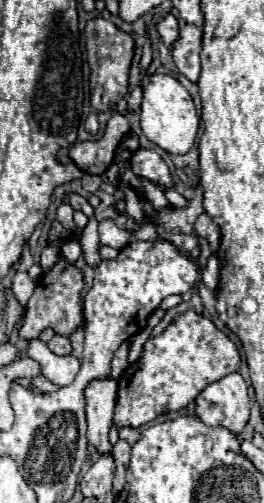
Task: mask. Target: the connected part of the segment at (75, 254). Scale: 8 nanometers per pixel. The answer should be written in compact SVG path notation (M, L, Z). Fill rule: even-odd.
M67 241L61 247L61 252L65 258L69 258L71 262L75 262L82 254L82 248L77 241Z

